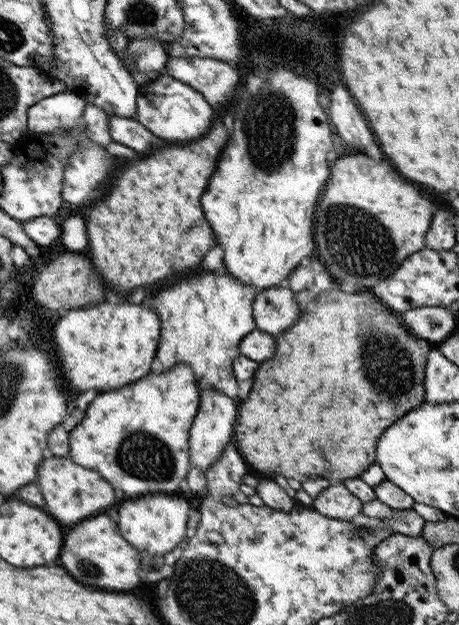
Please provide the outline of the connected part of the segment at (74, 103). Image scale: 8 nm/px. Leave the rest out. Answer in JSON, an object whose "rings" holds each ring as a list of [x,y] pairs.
{"rings":[[[63,91],[32,104],[26,112],[26,128],[29,136],[70,131],[79,122],[87,101],[72,92]]]}

